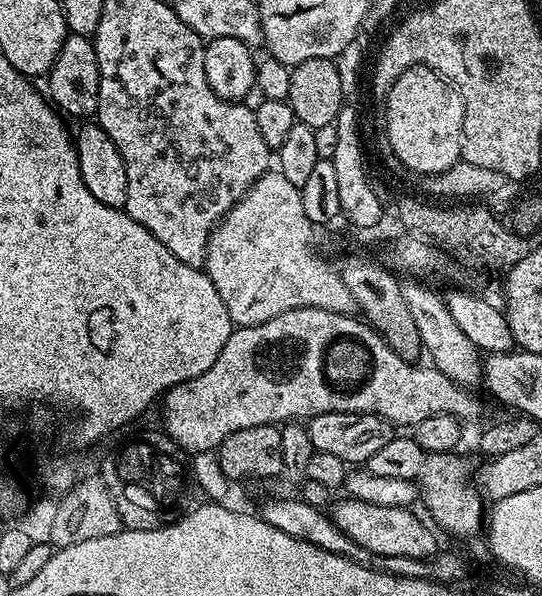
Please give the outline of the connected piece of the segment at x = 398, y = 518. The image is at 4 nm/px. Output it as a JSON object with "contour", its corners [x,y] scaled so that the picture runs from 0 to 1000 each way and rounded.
{"contour":[[[631,836],[631,841],[620,846],[614,847],[616,859],[613,857],[618,883],[635,896],[642,896],[642,903],[649,903],[657,916],[672,916],[672,923],[686,923],[686,930],[786,940],[812,923],[812,913],[801,901],[803,888],[784,871],[779,874],[764,861],[768,857],[762,851],[697,849],[686,842],[644,836]]]}

